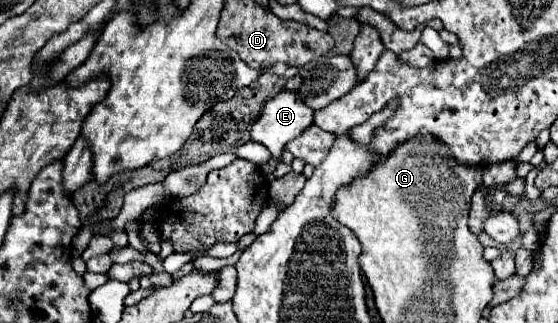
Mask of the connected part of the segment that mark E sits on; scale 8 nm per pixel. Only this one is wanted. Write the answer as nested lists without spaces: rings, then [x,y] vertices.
[[[293,91],[277,93],[263,107],[259,119],[251,125],[249,137],[265,145],[271,155],[281,161],[281,151],[287,141],[299,137],[313,123],[313,111]]]

